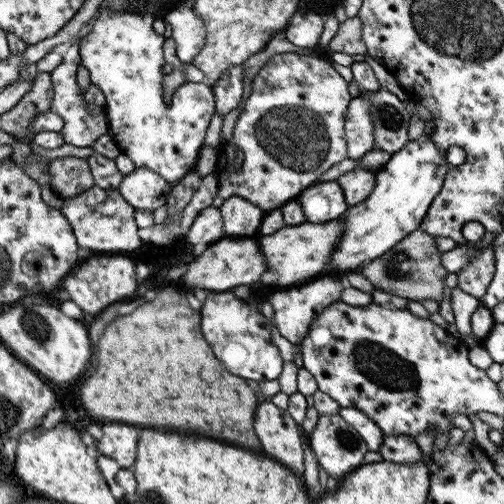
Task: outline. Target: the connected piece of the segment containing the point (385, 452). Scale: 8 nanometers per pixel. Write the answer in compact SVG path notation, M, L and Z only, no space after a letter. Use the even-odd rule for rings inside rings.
M384 435L377 450L384 461L396 464L421 462L422 451L412 437L406 435Z

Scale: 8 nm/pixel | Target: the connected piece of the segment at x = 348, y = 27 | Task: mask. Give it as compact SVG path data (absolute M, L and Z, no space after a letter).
M359 16L347 17L339 23L338 32L329 42L329 52L346 52L346 54L367 54L367 46L362 38L362 23Z

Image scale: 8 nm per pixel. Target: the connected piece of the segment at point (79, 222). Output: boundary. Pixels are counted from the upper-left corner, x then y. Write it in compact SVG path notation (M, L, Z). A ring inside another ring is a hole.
M91 186L78 196L63 198L61 211L72 227L77 245L92 252L116 254L122 250L136 250L144 242L138 234L135 208L126 202L119 189L104 190Z

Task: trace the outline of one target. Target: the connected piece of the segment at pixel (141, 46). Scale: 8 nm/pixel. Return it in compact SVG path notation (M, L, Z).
M110 9L99 11L97 16L92 21L92 30L78 40L79 55L81 60L81 67L87 68L91 84L98 86L104 94L105 105L104 110L108 113L108 121L110 121L109 135L114 139L114 142L119 146L121 154L125 154L132 160L136 168L148 168L152 172L158 173L164 180L176 184L184 176L192 172L197 163L198 157L202 148L205 146L206 131L210 126L210 120L215 113L215 94L213 87L209 87L206 83L188 82L181 84L170 96L166 97L165 88L163 87L164 73L162 67L165 64L163 55L163 44L165 43L164 35L160 35L154 31L152 23L156 17L152 15L137 15L136 13L117 13Z

